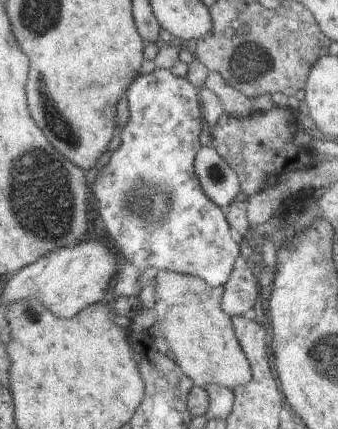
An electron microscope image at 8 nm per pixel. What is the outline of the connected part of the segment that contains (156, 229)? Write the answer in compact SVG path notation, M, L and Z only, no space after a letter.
M156 68L153 73L147 73L147 75L139 75L133 84L126 91L126 99L129 105L129 121L122 127L121 135L119 139L119 148L112 150L105 159L105 167L101 171L97 171L97 177L95 177L95 183L89 185L92 190L95 199L97 199L97 205L99 205L99 215L103 220L106 231L109 232L113 241L115 241L116 251L121 252L121 256L124 260L129 261L139 273L149 269L149 267L155 267L155 269L165 272L174 272L183 275L191 275L191 277L199 277L203 279L207 285L211 288L224 287L231 276L233 265L240 256L239 240L231 228L231 225L227 223L225 215L222 213L222 209L219 209L201 189L199 181L197 181L197 175L195 175L195 169L193 169L193 159L197 155L197 151L202 147L200 145L199 135L205 128L203 122L203 115L201 111L201 103L198 98L198 89L195 88L186 79L181 77L175 77L169 70L163 70Z

